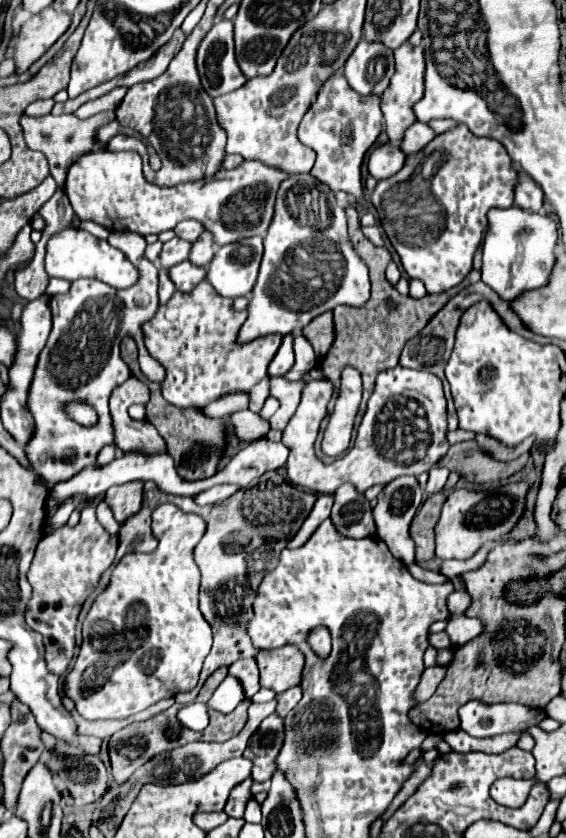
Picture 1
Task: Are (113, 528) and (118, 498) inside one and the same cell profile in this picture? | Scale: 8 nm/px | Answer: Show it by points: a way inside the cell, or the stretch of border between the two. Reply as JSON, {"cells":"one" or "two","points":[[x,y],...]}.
{"cells":"two","points":[[104,500],[105,503],[107,503],[107,505],[111,508],[111,511],[113,512],[115,519],[121,524]]}

